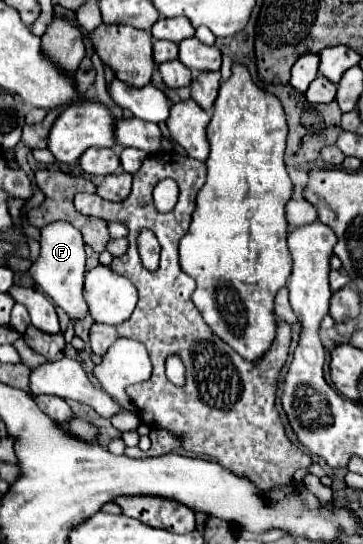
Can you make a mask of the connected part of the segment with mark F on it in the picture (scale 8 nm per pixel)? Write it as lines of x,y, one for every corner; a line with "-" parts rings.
63,221
47,225
41,229
41,253
39,259
31,265
29,275
33,277
35,285
47,293
55,305
59,305
69,319
83,321
89,313
89,307
83,299
83,277
85,277
85,251
81,233

